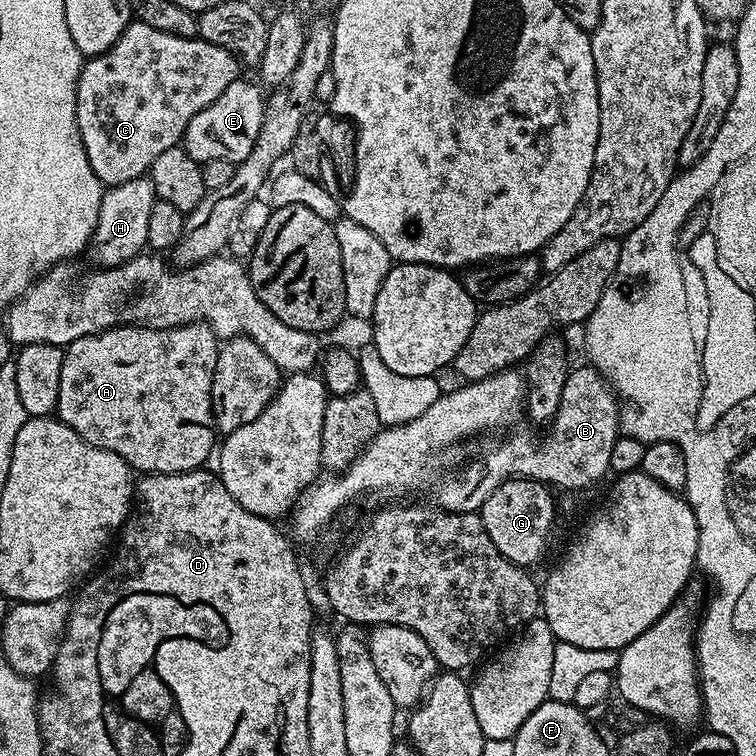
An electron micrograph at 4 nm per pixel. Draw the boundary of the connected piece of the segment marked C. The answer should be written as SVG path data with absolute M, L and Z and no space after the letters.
M137 19L129 22L126 30L118 38L118 42L114 42L114 46L110 46L102 54L87 57L80 65L80 77L76 83L76 125L78 134L82 134L82 146L86 150L86 158L101 184L105 186L121 184L145 175L151 169L154 158L158 158L158 154L162 154L162 150L170 150L183 141L184 131L190 118L194 118L194 114L198 114L198 110L210 106L210 102L214 102L214 98L218 98L218 94L222 94L222 90L226 90L226 86L230 86L230 82L238 79L236 67L238 67L236 55L222 46L214 46L199 38L178 38L174 34L154 30L154 26L146 26L146 22Z

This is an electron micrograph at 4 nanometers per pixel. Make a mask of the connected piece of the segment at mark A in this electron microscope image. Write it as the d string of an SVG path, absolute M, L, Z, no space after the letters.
M179 324L176 328L150 328L147 326L125 326L111 328L93 336L83 336L64 348L62 362L62 382L58 385L58 402L55 415L70 426L88 444L98 446L102 450L110 450L118 454L128 463L128 467L140 474L157 472L194 472L205 467L208 455L213 455L218 444L218 433L212 419L212 383L216 373L216 363L220 353L220 344L214 330L208 324Z

